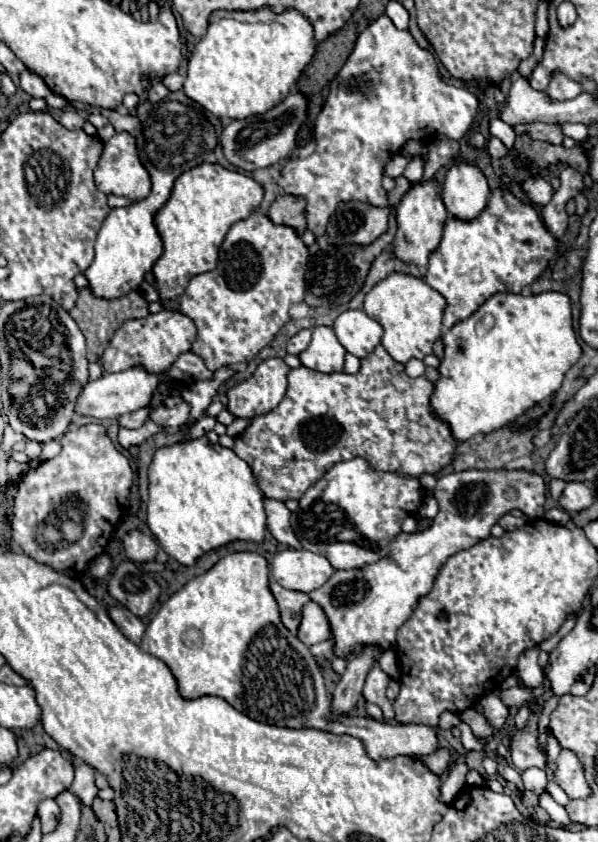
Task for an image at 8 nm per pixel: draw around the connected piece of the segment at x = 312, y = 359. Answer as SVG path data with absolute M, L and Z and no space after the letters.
M315 327L309 347L299 355L301 365L319 373L343 371L345 347L337 341L331 327Z

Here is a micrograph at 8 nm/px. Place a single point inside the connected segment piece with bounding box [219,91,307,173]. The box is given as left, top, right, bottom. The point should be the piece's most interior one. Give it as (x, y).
(262, 141)

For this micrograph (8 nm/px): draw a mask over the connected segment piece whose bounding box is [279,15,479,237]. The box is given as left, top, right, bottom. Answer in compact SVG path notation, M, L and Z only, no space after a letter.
M381 15L377 21L373 21L373 23L359 35L359 39L357 39L357 43L355 43L355 49L351 51L349 59L345 61L345 65L343 65L341 71L337 73L337 77L331 81L331 93L329 93L329 97L327 97L325 103L323 103L323 113L319 113L317 119L315 119L315 141L317 141L315 153L311 153L311 155L305 157L305 159L291 159L291 161L287 161L287 163L279 169L279 185L281 185L283 191L289 193L289 195L303 195L303 197L305 197L305 201L307 201L307 205L305 205L307 229L311 229L315 237L317 237L317 235L323 235L329 217L333 215L335 207L337 207L341 201L361 201L361 203L369 203L369 205L373 205L373 207L387 207L387 199L389 199L389 197L387 197L387 191L381 187L381 177L383 177L383 169L385 169L385 145L387 145L387 149L393 153L393 151L401 149L401 147L405 145L405 141L409 141L409 139L427 141L427 137L431 137L433 131L443 133L443 135L447 135L447 137L451 137L451 139L463 139L463 137L469 133L469 129L471 129L471 123L473 123L473 119L475 119L475 115L477 115L477 109L479 109L479 101L477 101L477 97L475 97L469 89L443 83L441 77L439 77L439 69L437 69L435 57L433 57L429 51L421 49L421 47L415 43L415 39L411 37L409 31L399 31L399 29L395 29L395 25L389 21L389 17L387 17L387 15Z

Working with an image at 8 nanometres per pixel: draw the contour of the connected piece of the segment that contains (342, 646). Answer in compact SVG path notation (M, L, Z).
M469 469L449 473L437 479L433 497L439 503L439 513L427 531L415 535L401 533L401 537L391 545L393 557L383 557L365 569L335 571L321 589L309 593L331 625L333 657L347 659L365 643L377 643L383 649L393 649L395 631L399 631L399 627L411 617L415 603L429 593L435 575L451 555L489 537L489 529L499 521L499 517L513 509L519 509L529 519L541 519L545 513L545 483L537 473L525 469Z

